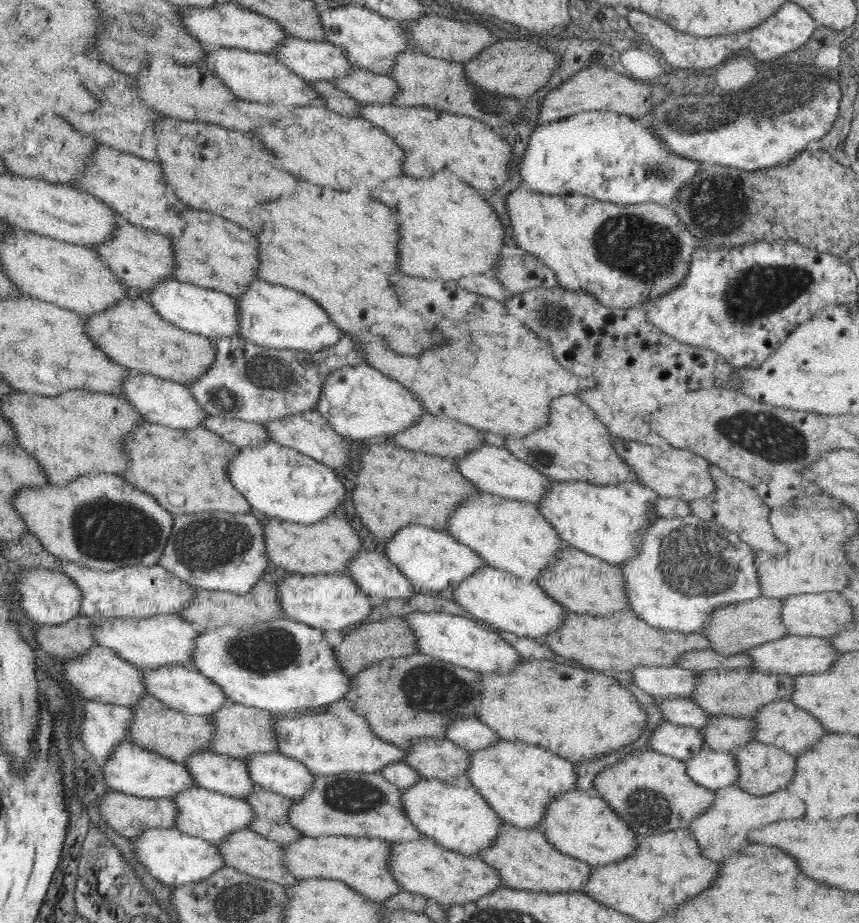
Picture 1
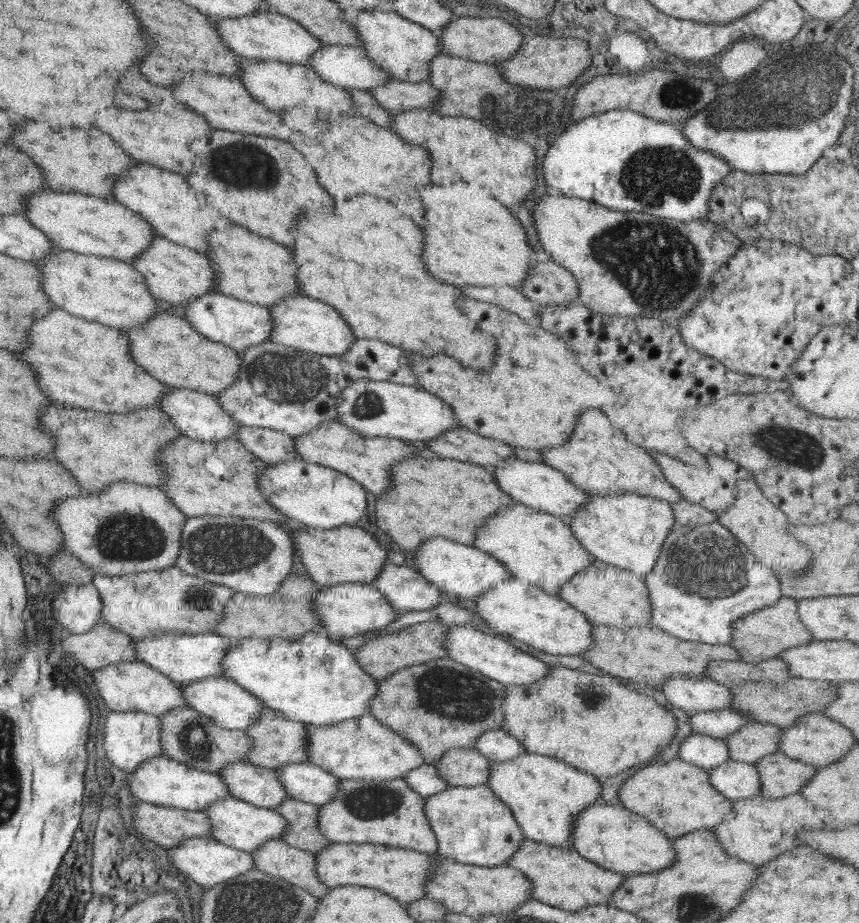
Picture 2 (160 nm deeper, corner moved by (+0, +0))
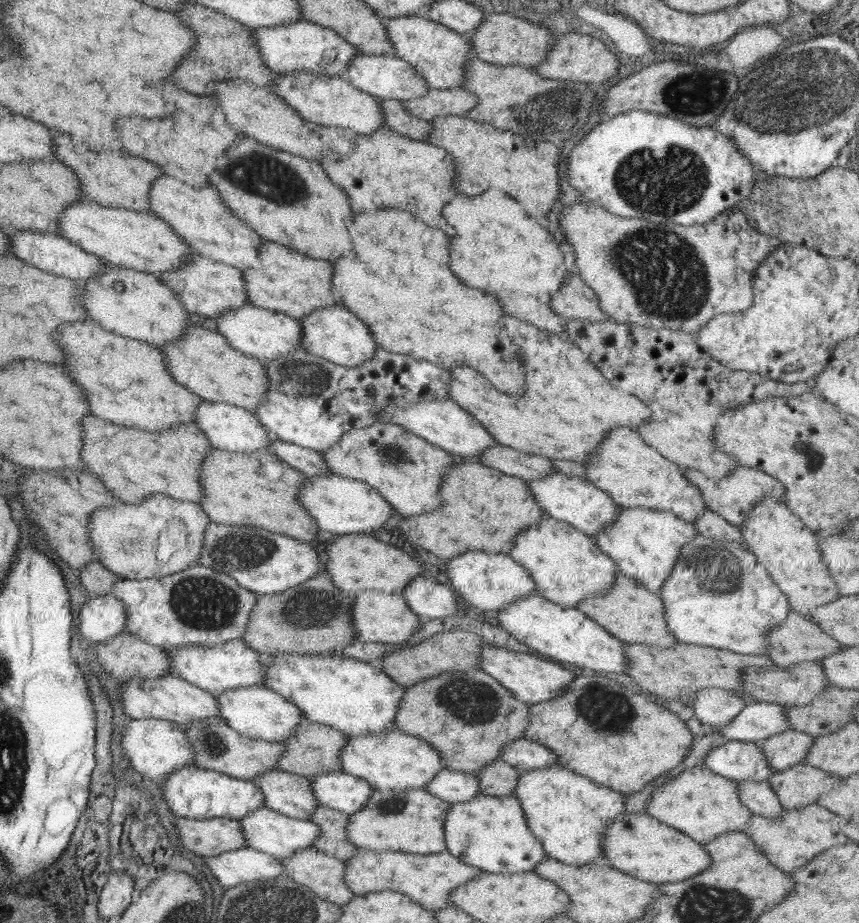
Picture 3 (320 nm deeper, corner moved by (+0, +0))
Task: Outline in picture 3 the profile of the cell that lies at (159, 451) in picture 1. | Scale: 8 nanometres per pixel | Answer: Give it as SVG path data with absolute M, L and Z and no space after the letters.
M214 448L204 459L200 478L205 492L200 506L212 521L255 526L276 534L286 534L305 543L314 540L318 542L321 528L297 498L301 486L308 481L308 476L276 455Z

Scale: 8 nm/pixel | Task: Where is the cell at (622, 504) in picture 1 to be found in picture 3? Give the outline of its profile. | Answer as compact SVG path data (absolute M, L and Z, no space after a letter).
M622 506L615 522L605 526L592 538L600 550L616 563L619 572L659 595L683 551L683 546L695 540L697 535L693 523L684 522L674 513L639 506Z

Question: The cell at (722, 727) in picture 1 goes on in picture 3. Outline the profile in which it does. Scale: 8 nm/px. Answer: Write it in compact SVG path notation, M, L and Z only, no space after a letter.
M789 728L780 734L760 740L768 766L775 771L804 763L814 744L812 735Z

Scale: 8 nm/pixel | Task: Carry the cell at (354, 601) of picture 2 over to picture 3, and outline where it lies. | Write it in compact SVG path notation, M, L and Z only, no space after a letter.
M380 590L360 591L353 594L352 616L356 639L366 643L389 643L393 646L403 646L411 636L418 633L423 623L423 618L408 607L404 596L382 593Z

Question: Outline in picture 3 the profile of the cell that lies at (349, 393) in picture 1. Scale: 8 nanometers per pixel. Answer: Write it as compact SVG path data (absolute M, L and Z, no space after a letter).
M445 398L425 399L422 402L411 402L411 404L401 404L401 406L387 406L385 410L377 412L378 423L390 423L400 425L406 431L412 431L427 439L428 442L435 443L436 446L443 447L458 459L467 461L477 461L479 456L497 440L487 431L483 425L466 409L458 406L458 403Z

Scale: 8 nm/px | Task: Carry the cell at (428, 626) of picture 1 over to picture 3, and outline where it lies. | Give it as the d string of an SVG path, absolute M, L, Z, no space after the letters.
M483 644L479 658L481 670L495 678L502 686L514 692L521 702L528 706L556 698L565 692L565 688L575 679L576 673L568 671L567 666L554 660L546 661L537 655L524 654L504 649L498 645Z

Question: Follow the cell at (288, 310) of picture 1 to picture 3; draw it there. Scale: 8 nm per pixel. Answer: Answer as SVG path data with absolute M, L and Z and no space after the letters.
M342 304L325 306L300 318L303 326L302 348L318 358L328 359L339 366L358 367L372 360L379 344L375 341L371 327L359 319Z

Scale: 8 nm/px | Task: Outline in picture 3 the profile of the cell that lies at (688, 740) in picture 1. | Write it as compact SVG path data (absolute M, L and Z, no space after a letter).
M726 740L720 746L712 749L703 766L708 767L713 774L719 774L735 782L741 780L768 780L770 782L774 771L768 766L760 744L739 740Z

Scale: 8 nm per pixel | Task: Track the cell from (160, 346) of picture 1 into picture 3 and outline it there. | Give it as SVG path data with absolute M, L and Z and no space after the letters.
M189 325L188 333L174 342L158 346L165 352L167 369L176 382L205 400L231 403L234 406L256 411L270 390L271 377L264 370L264 362L236 350L224 335L200 325Z

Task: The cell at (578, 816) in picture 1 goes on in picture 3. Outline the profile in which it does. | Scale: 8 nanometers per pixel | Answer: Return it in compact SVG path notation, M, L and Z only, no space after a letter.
M623 812L617 816L605 830L602 850L608 866L656 884L682 882L704 872L713 861L702 844L646 813Z

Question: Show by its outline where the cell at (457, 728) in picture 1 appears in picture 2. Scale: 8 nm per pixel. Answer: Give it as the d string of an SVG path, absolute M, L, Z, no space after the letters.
M502 729L488 730L481 734L475 748L491 762L505 762L527 752L516 737Z

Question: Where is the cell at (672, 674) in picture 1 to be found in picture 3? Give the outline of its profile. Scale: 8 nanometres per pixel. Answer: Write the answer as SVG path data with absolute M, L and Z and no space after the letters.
M704 688L690 695L689 706L694 708L698 720L721 728L736 718L748 704L740 694L722 688Z

